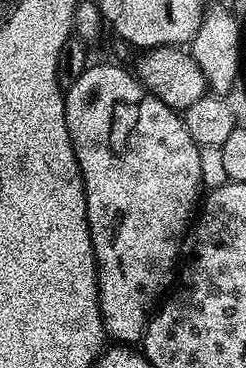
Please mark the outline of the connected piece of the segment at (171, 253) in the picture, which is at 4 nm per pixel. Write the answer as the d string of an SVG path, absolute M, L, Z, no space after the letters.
M90 63L86 67L85 72L79 74L79 78L75 78L75 82L71 87L64 89L65 117L67 118L69 137L77 155L77 164L81 168L81 181L85 183L87 222L91 230L91 246L93 247L95 262L97 263L97 293L99 294L99 310L103 318L105 334L110 341L116 342L118 345L133 346L136 345L136 340L137 343L144 341L145 328L149 324L149 317L153 315L162 297L174 287L175 269L178 267L179 257L183 252L183 241L186 239L187 229L194 219L195 209L198 207L199 197L203 192L201 182L201 148L194 144L191 134L185 128L184 119L174 109L168 108L163 102L159 102L159 98L155 98L155 94L146 92L141 81L137 79L130 69L128 72L127 69L123 68L125 66L122 66L120 63L112 63Z

